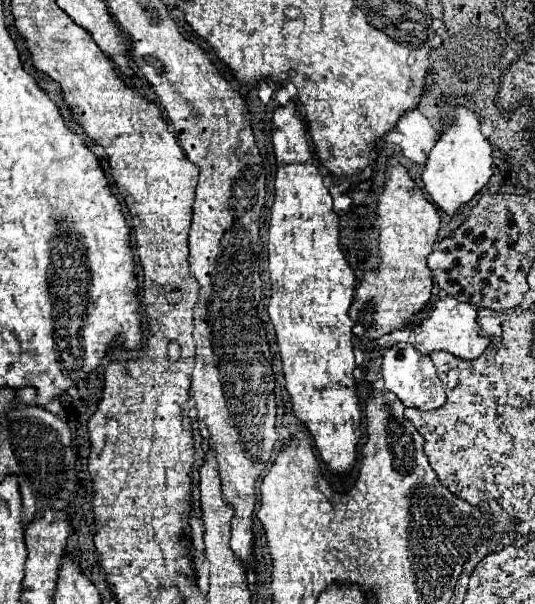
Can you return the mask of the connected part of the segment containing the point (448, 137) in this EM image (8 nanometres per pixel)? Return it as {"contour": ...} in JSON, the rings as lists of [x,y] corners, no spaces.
{"contour":[[[464,106],[456,108],[454,114],[454,124],[446,126],[436,146],[430,150],[422,174],[426,192],[448,216],[456,216],[458,210],[468,204],[492,176],[492,146],[480,132],[478,116]]]}

